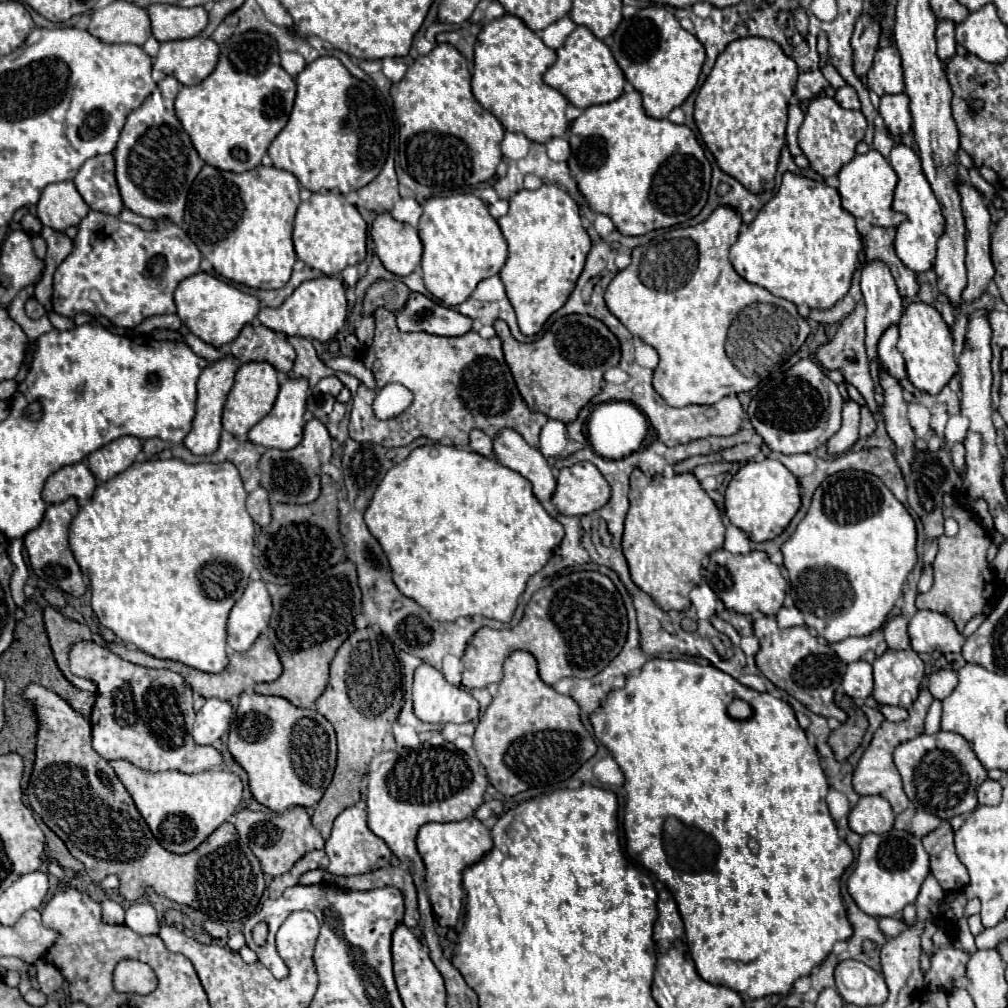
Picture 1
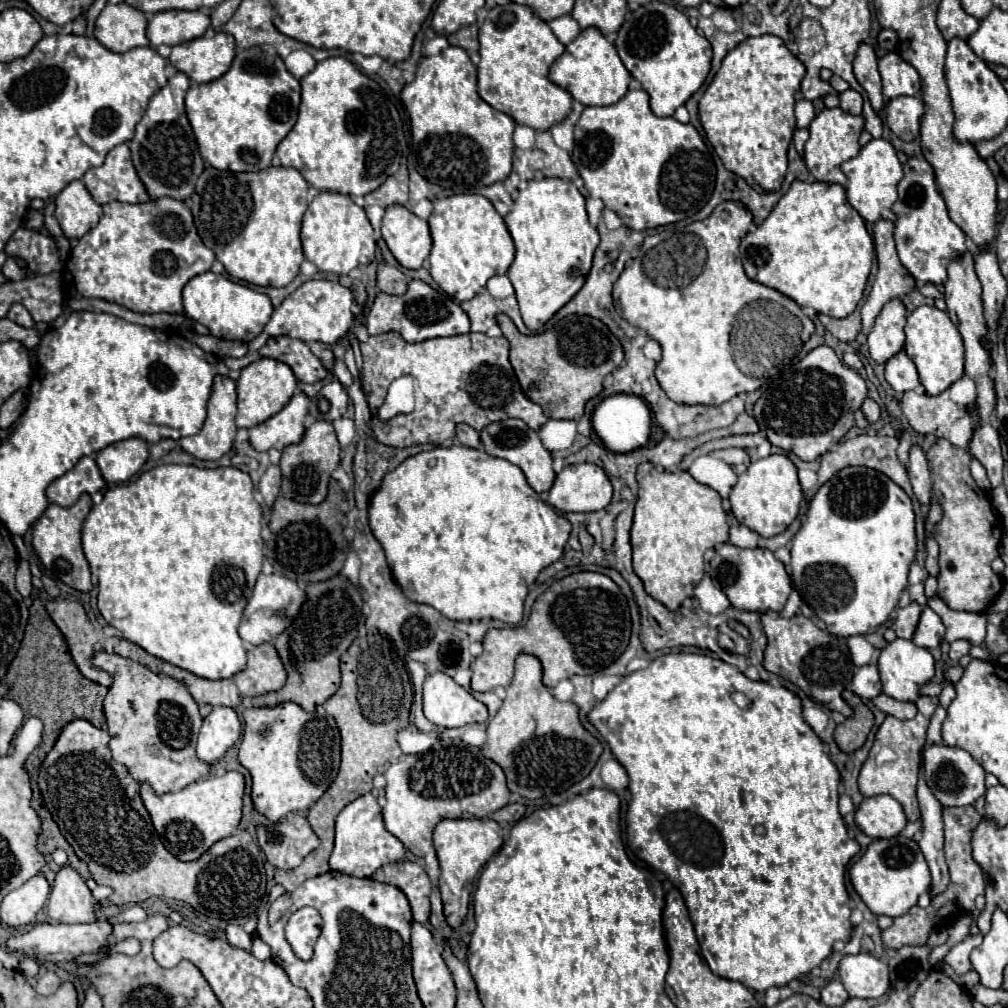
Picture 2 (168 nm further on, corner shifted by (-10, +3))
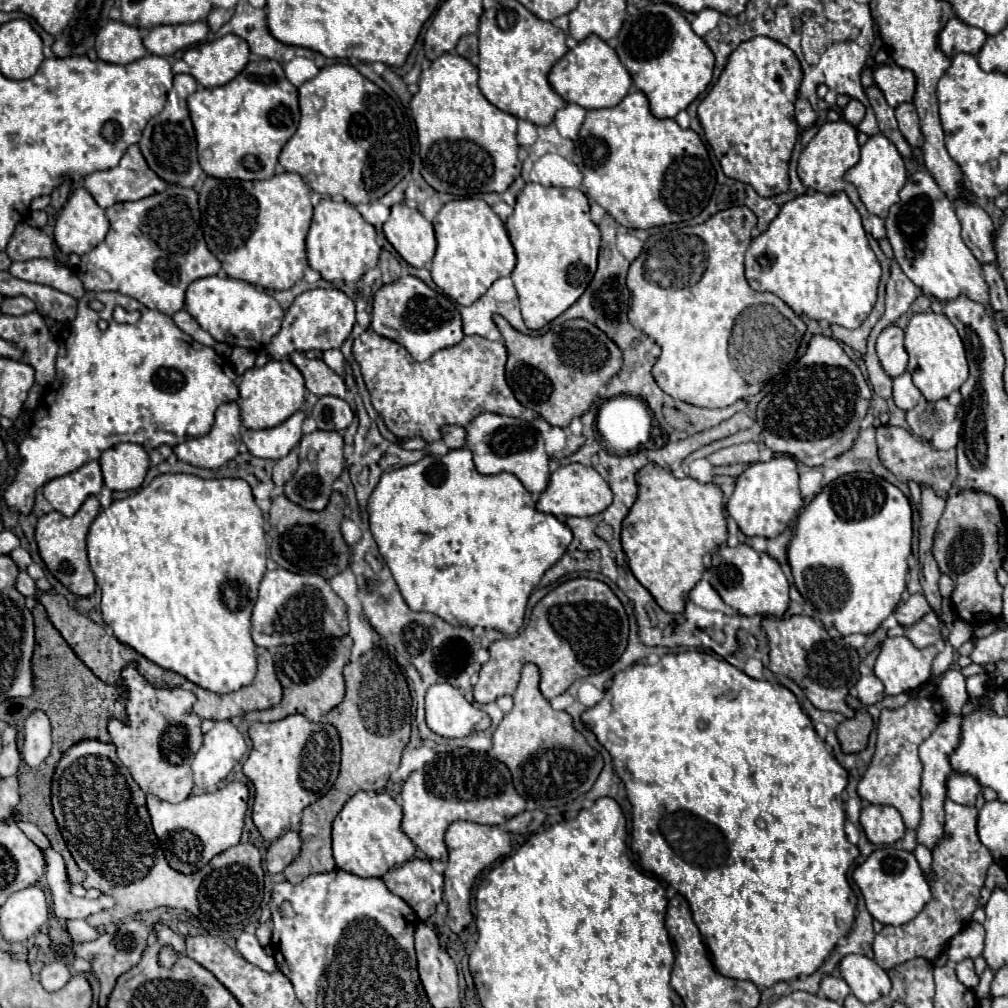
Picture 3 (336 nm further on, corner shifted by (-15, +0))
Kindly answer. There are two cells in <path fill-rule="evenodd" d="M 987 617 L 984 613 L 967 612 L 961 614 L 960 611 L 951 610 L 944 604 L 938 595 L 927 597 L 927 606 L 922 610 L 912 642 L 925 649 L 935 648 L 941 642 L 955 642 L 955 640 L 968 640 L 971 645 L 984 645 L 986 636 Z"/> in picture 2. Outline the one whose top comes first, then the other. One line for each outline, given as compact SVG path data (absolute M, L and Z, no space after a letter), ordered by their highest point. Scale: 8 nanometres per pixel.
M938 595L927 597L927 606L943 620L943 624L946 626L944 640L950 643L964 639L968 640L971 645L984 645L987 625L986 612L961 614L960 611L948 608L943 600L938 598Z
M926 606L922 610L912 642L925 649L931 649L944 641L945 634L946 626L943 620L929 606Z

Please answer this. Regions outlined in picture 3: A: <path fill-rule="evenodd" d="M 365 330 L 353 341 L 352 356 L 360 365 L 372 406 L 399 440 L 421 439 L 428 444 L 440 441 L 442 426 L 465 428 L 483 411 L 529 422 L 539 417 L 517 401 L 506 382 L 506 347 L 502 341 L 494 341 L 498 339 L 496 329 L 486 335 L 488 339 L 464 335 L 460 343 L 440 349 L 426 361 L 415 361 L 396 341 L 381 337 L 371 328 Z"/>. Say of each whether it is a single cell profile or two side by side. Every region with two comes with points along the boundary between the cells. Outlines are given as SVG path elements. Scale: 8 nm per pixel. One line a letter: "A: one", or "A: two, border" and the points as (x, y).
A: one

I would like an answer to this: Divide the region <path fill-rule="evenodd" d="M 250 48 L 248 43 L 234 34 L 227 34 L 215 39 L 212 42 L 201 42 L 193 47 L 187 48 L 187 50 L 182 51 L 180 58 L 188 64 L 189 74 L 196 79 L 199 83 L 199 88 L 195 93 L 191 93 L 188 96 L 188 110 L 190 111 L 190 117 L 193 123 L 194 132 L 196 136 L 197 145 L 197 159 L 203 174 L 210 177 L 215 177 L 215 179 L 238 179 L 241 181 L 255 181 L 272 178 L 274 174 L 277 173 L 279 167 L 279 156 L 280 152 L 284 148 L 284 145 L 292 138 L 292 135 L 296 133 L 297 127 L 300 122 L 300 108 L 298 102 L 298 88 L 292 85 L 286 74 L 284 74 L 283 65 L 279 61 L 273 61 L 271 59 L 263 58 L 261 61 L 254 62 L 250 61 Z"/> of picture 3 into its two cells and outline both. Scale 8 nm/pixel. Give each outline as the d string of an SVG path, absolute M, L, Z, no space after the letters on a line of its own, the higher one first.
M227 34L212 42L201 42L182 51L180 58L188 64L189 74L196 79L199 86L207 88L226 85L244 70L249 62L250 48L248 43L234 34Z
M263 58L261 61L254 62L250 61L244 67L244 70L238 74L237 77L232 79L226 85L221 85L221 87L207 88L204 86L199 86L195 93L191 93L188 96L188 110L190 111L190 117L193 123L194 132L196 136L197 145L197 159L203 174L210 177L215 177L215 179L238 179L241 181L255 181L272 178L274 174L277 173L279 167L279 156L280 152L284 148L284 145L292 138L292 135L296 133L297 127L300 122L300 108L298 102L298 88L292 85L286 74L284 74L283 65L279 61L273 61L271 59Z

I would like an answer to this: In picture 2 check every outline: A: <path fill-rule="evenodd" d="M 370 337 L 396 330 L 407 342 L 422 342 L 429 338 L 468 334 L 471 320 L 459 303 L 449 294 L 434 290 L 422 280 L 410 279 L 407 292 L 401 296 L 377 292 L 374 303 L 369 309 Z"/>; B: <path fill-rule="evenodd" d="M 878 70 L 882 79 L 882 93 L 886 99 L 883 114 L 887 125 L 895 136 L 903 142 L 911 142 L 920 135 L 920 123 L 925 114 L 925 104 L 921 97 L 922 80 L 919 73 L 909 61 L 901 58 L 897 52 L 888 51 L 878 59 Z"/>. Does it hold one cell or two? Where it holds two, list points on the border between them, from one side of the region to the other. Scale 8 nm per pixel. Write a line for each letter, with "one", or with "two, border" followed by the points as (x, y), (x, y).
A: one
B: two, border (920, 96), (899, 95), (891, 97), (886, 101)

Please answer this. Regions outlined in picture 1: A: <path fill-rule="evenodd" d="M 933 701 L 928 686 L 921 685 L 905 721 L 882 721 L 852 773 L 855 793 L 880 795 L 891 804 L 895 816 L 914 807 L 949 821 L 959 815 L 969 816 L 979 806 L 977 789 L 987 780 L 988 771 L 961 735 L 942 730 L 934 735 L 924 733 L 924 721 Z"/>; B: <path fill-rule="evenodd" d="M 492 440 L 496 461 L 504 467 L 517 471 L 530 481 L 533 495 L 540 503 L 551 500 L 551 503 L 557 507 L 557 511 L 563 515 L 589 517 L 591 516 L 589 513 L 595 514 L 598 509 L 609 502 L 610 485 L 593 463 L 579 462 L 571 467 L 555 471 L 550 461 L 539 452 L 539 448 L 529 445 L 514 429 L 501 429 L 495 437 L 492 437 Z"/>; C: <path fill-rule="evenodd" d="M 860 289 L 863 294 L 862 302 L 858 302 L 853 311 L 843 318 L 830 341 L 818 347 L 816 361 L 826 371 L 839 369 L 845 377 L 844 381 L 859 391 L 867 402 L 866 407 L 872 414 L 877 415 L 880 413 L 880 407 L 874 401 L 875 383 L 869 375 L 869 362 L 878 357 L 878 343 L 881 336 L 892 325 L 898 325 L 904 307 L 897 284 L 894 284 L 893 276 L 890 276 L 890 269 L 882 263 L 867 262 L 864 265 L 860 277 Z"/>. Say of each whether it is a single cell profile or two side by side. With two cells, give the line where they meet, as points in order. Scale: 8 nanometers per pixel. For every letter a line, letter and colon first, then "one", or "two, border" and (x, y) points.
A: two, border (923, 733), (901, 742), (892, 755), (901, 778), (902, 789), (911, 806)
B: two, border (556, 471), (556, 485), (550, 499)
C: two, border (863, 301), (865, 308), (865, 315), (863, 317), (865, 336), (863, 342), (868, 362)

